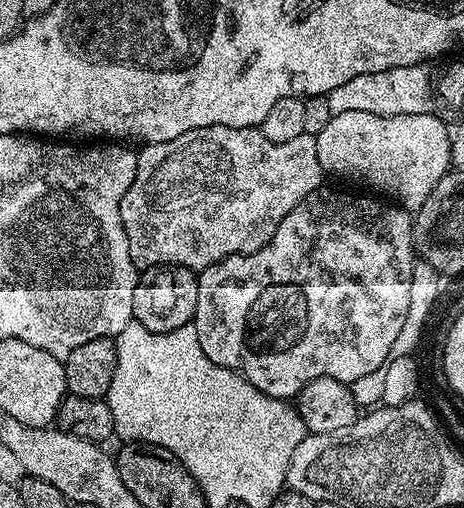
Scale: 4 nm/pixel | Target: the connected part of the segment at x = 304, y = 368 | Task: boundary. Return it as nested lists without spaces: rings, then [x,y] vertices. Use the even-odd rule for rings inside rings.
[[[319,186],[316,190],[312,190],[312,194],[305,196],[305,198],[294,207],[292,214],[288,214],[288,218],[284,218],[284,222],[280,222],[280,226],[276,226],[276,234],[272,234],[270,241],[268,241],[259,252],[253,252],[247,256],[230,256],[228,259],[216,262],[212,266],[203,268],[197,273],[198,293],[196,294],[196,314],[194,315],[192,323],[196,330],[196,334],[200,338],[200,346],[204,349],[204,354],[208,354],[208,358],[212,358],[212,362],[216,362],[220,366],[224,366],[233,372],[238,372],[248,382],[252,382],[252,386],[256,386],[256,390],[260,390],[272,398],[290,400],[291,398],[297,397],[298,392],[304,390],[304,386],[308,386],[308,382],[312,382],[316,378],[336,378],[340,382],[351,385],[356,382],[356,378],[364,378],[364,374],[372,374],[372,370],[383,367],[383,365],[390,360],[392,346],[396,342],[396,337],[400,334],[400,329],[404,327],[404,318],[408,318],[408,301],[410,300],[412,291],[412,270],[416,263],[414,222],[411,213],[393,202],[387,202],[382,198],[375,198],[370,194],[358,194],[362,196],[353,196],[350,192],[337,192],[334,188],[326,187],[327,186]]]

